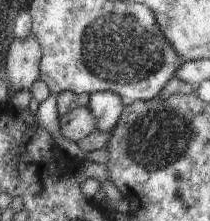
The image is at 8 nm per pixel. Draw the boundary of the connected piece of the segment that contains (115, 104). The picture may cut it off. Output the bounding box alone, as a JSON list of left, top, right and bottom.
[88,91,125,131]

